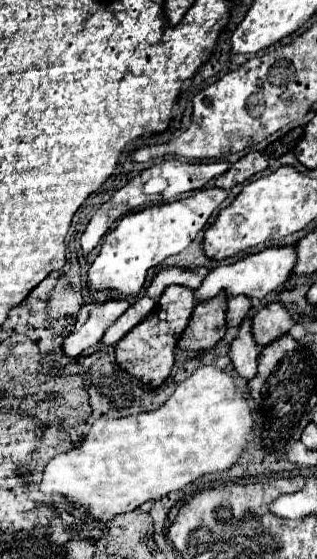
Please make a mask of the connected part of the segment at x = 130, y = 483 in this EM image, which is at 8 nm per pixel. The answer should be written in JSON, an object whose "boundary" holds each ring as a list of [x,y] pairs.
{"boundary":[[[203,365],[199,367],[189,379],[185,379],[183,383],[177,385],[177,391],[169,397],[169,401],[165,405],[161,405],[157,411],[149,411],[149,413],[139,413],[139,415],[129,415],[129,417],[121,417],[121,419],[97,419],[93,423],[93,427],[89,429],[89,433],[85,435],[83,439],[83,445],[77,445],[73,447],[71,451],[67,453],[61,453],[57,455],[55,459],[51,459],[45,467],[45,473],[43,473],[43,481],[39,485],[39,489],[47,495],[61,495],[67,499],[67,503],[71,505],[71,513],[73,517],[85,521],[87,517],[95,519],[95,521],[109,521],[111,517],[115,515],[121,515],[121,513],[129,513],[133,509],[137,509],[139,505],[147,503],[147,501],[155,501],[155,499],[161,499],[163,495],[171,493],[171,491],[177,491],[181,487],[185,487],[187,483],[207,475],[207,473],[215,473],[215,471],[225,471],[229,469],[233,463],[237,463],[241,457],[249,457],[245,447],[251,439],[251,431],[253,431],[253,419],[251,419],[251,409],[247,405],[247,401],[243,399],[241,393],[237,393],[237,387],[235,387],[235,381],[229,373],[217,369],[215,365]]]}

